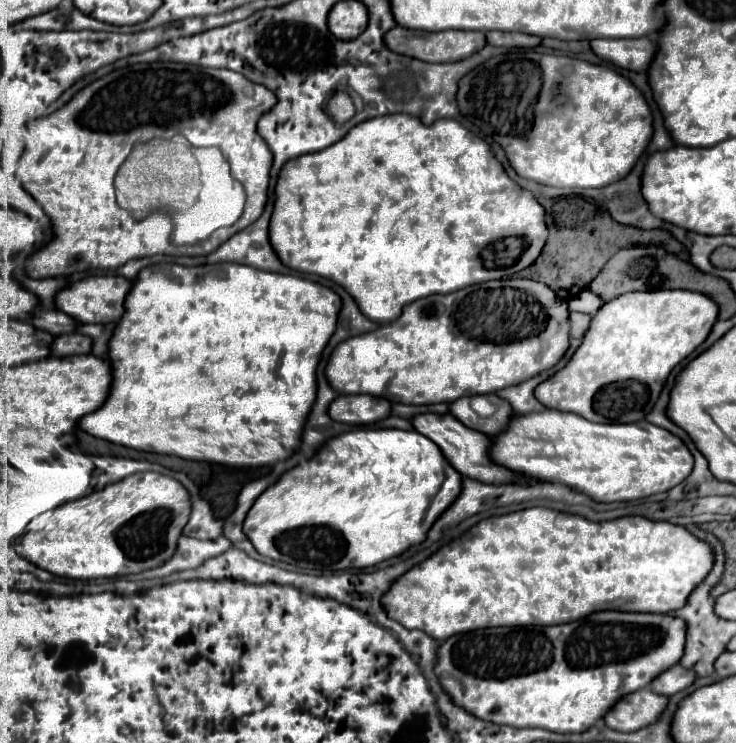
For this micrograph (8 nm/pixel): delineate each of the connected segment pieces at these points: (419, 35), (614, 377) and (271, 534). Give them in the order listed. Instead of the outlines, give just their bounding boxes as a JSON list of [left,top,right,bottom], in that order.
[[383,27,485,63],[535,291,719,423],[243,429,461,571]]

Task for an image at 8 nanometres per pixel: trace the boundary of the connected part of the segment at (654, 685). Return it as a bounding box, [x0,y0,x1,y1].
[651,665,695,697]

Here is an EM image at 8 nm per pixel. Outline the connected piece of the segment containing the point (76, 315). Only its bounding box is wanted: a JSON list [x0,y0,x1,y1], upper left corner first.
[55,275,131,323]

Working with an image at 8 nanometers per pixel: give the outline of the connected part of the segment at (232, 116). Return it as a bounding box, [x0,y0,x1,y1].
[17,61,277,279]

